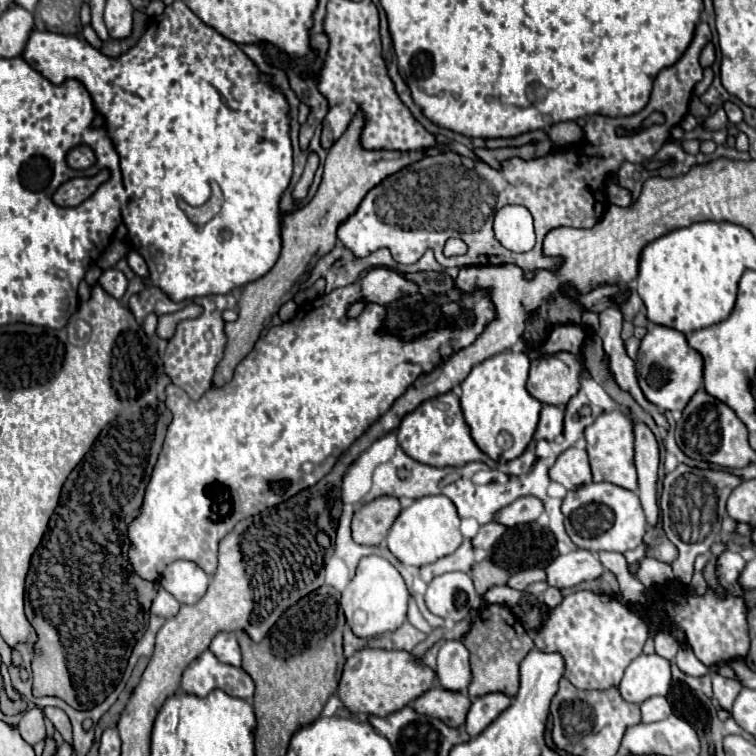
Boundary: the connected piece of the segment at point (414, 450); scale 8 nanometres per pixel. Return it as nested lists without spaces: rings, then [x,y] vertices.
[[[447,391],[447,393],[443,393],[443,395],[437,395],[437,397],[433,397],[433,399],[423,401],[415,411],[407,413],[407,415],[403,417],[399,429],[397,429],[399,447],[401,447],[409,457],[413,457],[415,461],[425,463],[425,465],[433,465],[433,467],[461,467],[461,465],[467,465],[467,463],[471,463],[471,461],[483,461],[483,463],[487,463],[489,467],[507,471],[507,475],[511,475],[509,469],[505,469],[503,465],[499,465],[497,461],[493,461],[491,457],[487,457],[487,455],[475,445],[475,441],[471,439],[469,425],[467,425],[465,419],[463,419],[461,409],[459,409],[459,407],[453,407],[453,405],[459,405],[459,397],[457,397],[453,391]]]

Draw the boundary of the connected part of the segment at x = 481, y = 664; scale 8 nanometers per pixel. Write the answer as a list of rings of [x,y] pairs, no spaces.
[[[487,605],[471,623],[471,629],[463,637],[463,643],[471,653],[473,675],[467,693],[471,697],[481,697],[499,691],[507,697],[515,697],[519,691],[519,665],[525,655],[535,649],[533,639],[523,629],[519,617],[507,605]]]

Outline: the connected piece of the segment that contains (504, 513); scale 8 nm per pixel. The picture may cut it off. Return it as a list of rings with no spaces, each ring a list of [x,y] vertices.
[[[519,497],[513,505],[497,511],[495,521],[501,521],[505,527],[513,527],[519,523],[531,523],[543,513],[543,503],[537,497]]]

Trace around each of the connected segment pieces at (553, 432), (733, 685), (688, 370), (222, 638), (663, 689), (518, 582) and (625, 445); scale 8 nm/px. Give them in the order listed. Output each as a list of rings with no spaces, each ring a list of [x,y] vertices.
[[[543,405],[539,427],[535,431],[535,437],[533,437],[531,445],[535,445],[541,439],[553,441],[557,435],[561,435],[561,431],[563,431],[563,409],[553,407],[553,405]]]
[[[713,675],[713,695],[715,695],[715,699],[719,701],[719,705],[723,709],[731,709],[731,705],[735,701],[735,697],[739,695],[741,687],[743,685],[739,681],[735,681],[735,679]]]
[[[663,325],[649,327],[647,335],[641,341],[635,365],[637,365],[639,387],[645,399],[655,407],[659,407],[661,411],[683,411],[693,393],[703,385],[701,355],[687,345],[683,333]]]
[[[217,633],[209,645],[209,651],[213,651],[213,655],[219,661],[225,661],[227,665],[241,667],[241,651],[239,651],[235,633]]]
[[[639,655],[625,669],[619,693],[629,703],[643,703],[655,695],[667,695],[671,687],[669,661],[659,655]]]
[[[527,569],[527,571],[519,571],[519,573],[515,573],[515,575],[507,581],[507,587],[513,587],[513,589],[523,591],[523,589],[529,587],[531,583],[541,581],[541,577],[545,577],[543,569]]]
[[[621,409],[599,415],[597,421],[585,429],[585,439],[593,481],[607,481],[623,489],[637,491],[637,473],[633,465],[633,427],[629,415],[623,413]]]

